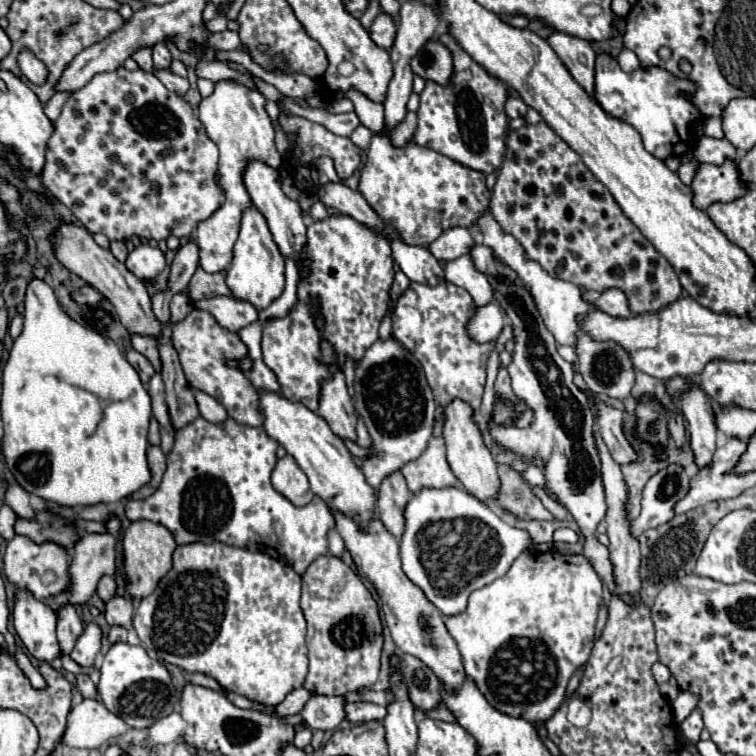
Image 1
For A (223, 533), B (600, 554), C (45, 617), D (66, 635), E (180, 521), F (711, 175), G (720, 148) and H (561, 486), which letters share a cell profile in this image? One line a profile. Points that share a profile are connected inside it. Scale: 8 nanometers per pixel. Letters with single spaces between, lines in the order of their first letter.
A E
B H
C
D
F
G

